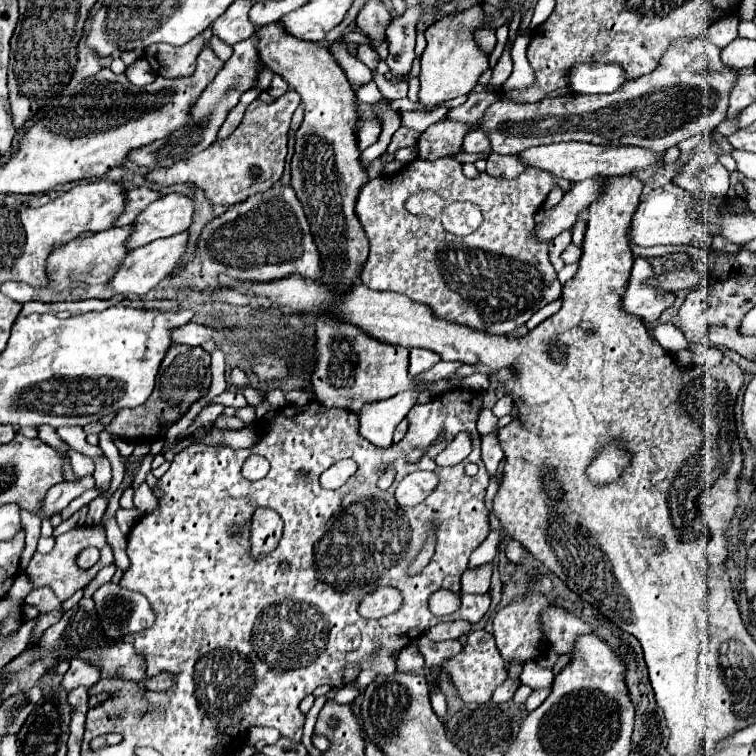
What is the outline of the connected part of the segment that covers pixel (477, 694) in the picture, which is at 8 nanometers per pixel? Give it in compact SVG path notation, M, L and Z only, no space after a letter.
M473 630L467 634L467 642L461 648L459 654L443 660L441 670L449 674L451 684L459 692L459 698L465 704L477 702L477 704L487 704L491 700L491 694L497 686L501 686L507 680L507 668L505 660L501 658L501 652L495 646L495 636L489 634L487 630Z

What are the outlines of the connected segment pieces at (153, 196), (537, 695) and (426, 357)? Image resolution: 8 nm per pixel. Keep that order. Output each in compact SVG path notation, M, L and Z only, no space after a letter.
M145 186L133 188L127 194L127 206L125 206L125 210L123 210L123 214L121 214L121 218L117 220L115 226L119 226L119 224L121 226L133 224L135 218L137 218L137 214L141 214L141 210L145 210L151 202L155 202L159 198L161 198L161 194L155 192L155 190L151 190L151 188L145 188Z
M539 690L539 692L533 692L533 694L527 698L527 702L525 702L527 712L537 710L537 708L545 702L545 698L547 698L547 696L549 696L549 690Z
M413 348L411 356L409 356L409 372L413 372L413 376L433 368L441 358L437 358L437 354L429 352L429 350L421 350L421 348Z

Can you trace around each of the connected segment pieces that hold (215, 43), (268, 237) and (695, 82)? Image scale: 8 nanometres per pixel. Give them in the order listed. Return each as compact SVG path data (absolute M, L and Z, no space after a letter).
M211 36L211 50L213 50L221 60L229 60L229 56L231 56L231 46L219 42L217 36Z
M277 184L265 194L257 194L231 206L225 214L209 222L199 236L193 260L173 276L173 288L199 288L201 292L207 292L217 286L235 288L239 280L269 282L293 272L315 280L323 274L323 264L295 190Z
M705 36L693 40L675 42L669 52L661 58L661 64L647 76L631 80L623 90L613 94L567 94L557 98L543 98L535 104L517 104L507 100L493 102L483 118L483 130L491 138L491 148L499 154L521 154L531 146L555 144L555 142L591 142L591 144L609 144L609 146L645 146L653 150L667 150L679 144L685 138L695 134L705 134L727 116L729 96L737 84L737 72L721 62L721 50L713 46Z

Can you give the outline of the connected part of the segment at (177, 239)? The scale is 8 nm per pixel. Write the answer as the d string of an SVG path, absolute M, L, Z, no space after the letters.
M181 232L181 234L175 234L171 238L161 238L161 240L155 240L155 242L149 242L147 246L141 246L141 248L135 248L131 254L127 254L127 258L121 262L115 278L111 280L111 288L117 292L117 294L147 294L149 290L153 290L161 280L165 280L167 276L171 276L171 272L177 270L177 266L181 264L183 256L187 254L187 240L189 240L189 232Z

